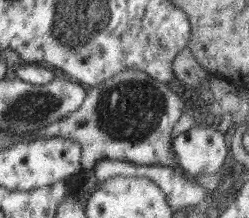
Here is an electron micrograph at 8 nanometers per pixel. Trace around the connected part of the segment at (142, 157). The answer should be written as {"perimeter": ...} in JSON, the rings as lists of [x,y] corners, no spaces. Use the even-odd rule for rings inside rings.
{"perimeter":[[[122,70],[106,81],[87,88],[84,101],[76,111],[42,126],[36,134],[38,137],[65,137],[77,141],[81,145],[82,171],[92,170],[102,159],[122,160],[138,166],[168,166],[192,182],[202,184],[213,197],[222,179],[222,168],[210,175],[189,175],[179,165],[173,151],[171,133],[183,114],[184,106],[183,96],[170,90],[165,82],[138,70]]]}

